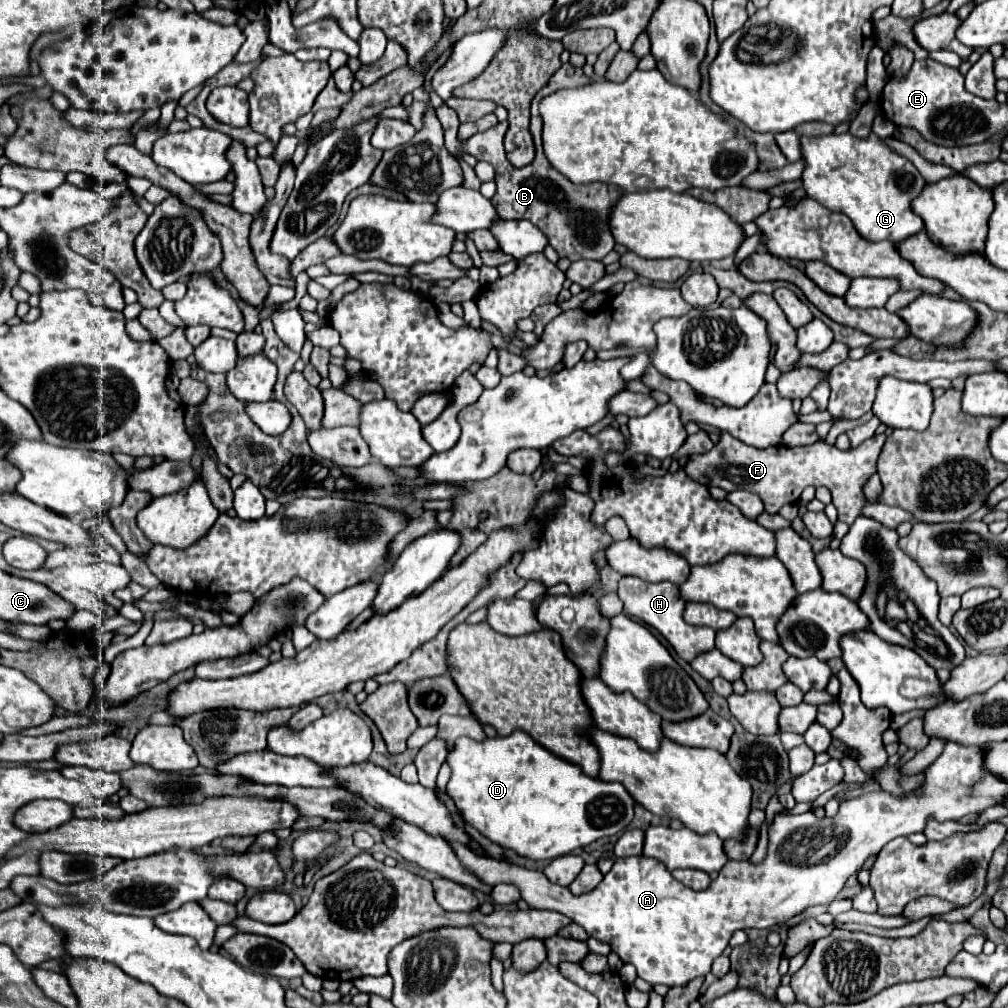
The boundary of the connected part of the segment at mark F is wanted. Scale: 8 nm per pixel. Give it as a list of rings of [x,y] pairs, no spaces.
[[[721,432],[719,444],[705,452],[689,456],[687,464],[683,466],[685,474],[703,484],[703,486],[717,486],[727,492],[733,490],[747,490],[761,496],[765,504],[765,512],[775,514],[785,504],[795,504],[805,486],[827,486],[833,496],[833,504],[839,512],[839,520],[845,524],[853,524],[859,516],[861,508],[865,506],[863,484],[875,472],[877,456],[883,448],[885,434],[875,434],[873,438],[865,440],[857,448],[851,450],[837,450],[825,442],[813,442],[809,446],[771,446],[771,448],[755,448],[747,446],[741,440],[733,438],[727,432]]]

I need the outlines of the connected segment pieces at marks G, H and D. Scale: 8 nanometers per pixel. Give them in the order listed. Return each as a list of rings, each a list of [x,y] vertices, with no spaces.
[[[829,134],[821,138],[801,138],[805,170],[803,188],[809,198],[833,212],[849,216],[865,240],[901,242],[923,230],[923,220],[913,212],[911,202],[925,188],[919,170],[893,152],[875,134],[865,140],[855,136]]]
[[[623,576],[619,580],[619,598],[623,600],[623,612],[627,616],[637,618],[639,622],[645,622],[649,626],[653,626],[661,636],[665,636],[665,640],[673,646],[673,650],[687,662],[693,660],[695,654],[703,652],[703,650],[711,650],[715,644],[715,632],[713,628],[705,628],[705,626],[691,626],[685,624],[683,620],[683,608],[685,608],[685,600],[679,594],[679,588],[671,582],[645,582],[637,576]]]
[[[521,730],[511,736],[495,736],[483,742],[473,738],[457,738],[445,762],[451,768],[447,796],[455,802],[457,810],[461,810],[463,820],[491,842],[529,860],[553,860],[565,856],[599,838],[623,832],[633,820],[635,802],[619,782],[589,778],[581,766],[555,756]]]

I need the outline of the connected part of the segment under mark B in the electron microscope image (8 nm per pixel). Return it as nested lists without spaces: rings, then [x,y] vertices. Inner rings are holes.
[[[561,64],[561,68],[551,76],[549,84],[545,88],[541,88],[535,98],[531,100],[531,136],[535,140],[535,160],[529,166],[523,168],[515,168],[507,156],[505,156],[505,148],[503,148],[503,136],[507,130],[507,122],[501,122],[489,130],[485,130],[485,134],[475,134],[469,140],[459,140],[457,138],[457,113],[453,108],[449,108],[445,102],[437,108],[437,116],[439,122],[443,124],[443,132],[445,132],[445,148],[449,150],[449,154],[471,154],[477,160],[485,160],[495,168],[495,184],[497,184],[497,192],[491,198],[491,204],[495,206],[497,214],[505,220],[513,220],[513,218],[525,218],[533,224],[595,224],[595,226],[609,226],[609,218],[611,218],[611,210],[613,204],[623,196],[623,190],[617,186],[605,186],[605,184],[587,184],[587,186],[577,186],[573,182],[569,182],[565,176],[561,176],[553,166],[547,164],[543,148],[541,148],[541,116],[539,116],[539,102],[543,96],[559,90],[559,88],[575,88],[581,84],[591,82],[591,78],[587,78],[583,74],[581,68],[567,64]]]

